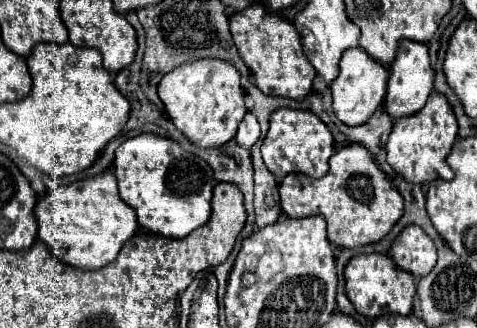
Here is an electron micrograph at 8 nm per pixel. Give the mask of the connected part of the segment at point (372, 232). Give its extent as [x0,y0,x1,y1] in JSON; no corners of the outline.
[280,144,404,248]

